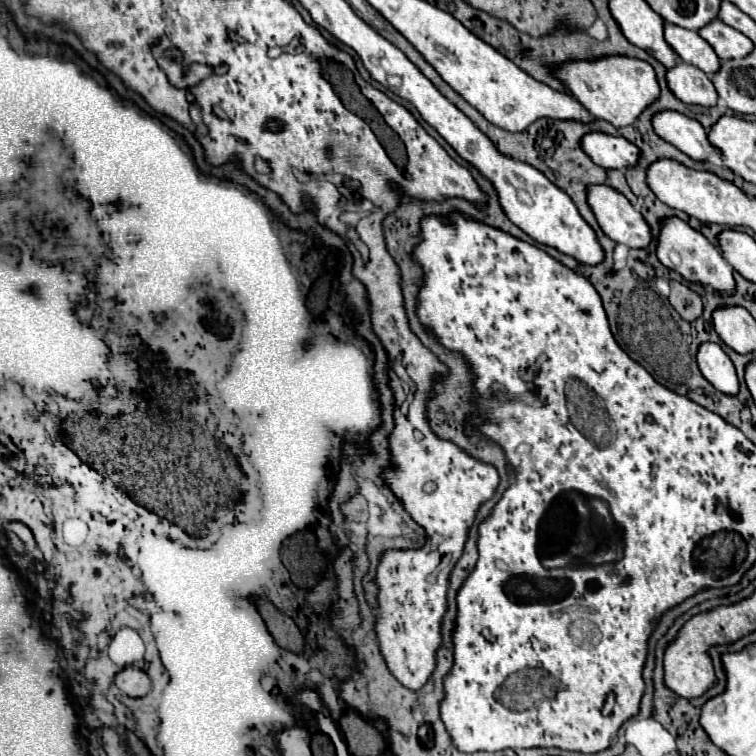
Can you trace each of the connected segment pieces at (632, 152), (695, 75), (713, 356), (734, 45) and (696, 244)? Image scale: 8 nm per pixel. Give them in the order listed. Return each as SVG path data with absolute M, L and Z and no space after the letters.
M591 132L583 136L583 150L587 150L587 156L595 164L607 170L633 168L637 166L639 156L641 156L641 150L629 140L621 136L601 134L601 132Z
M679 62L675 68L667 70L667 84L671 92L685 104L697 104L705 108L717 104L719 96L709 76L687 62Z
M705 342L703 346L699 346L697 364L699 364L703 376L719 392L729 394L729 396L739 394L739 380L737 380L735 366L733 366L731 358L721 350L721 346L717 346L713 342Z
M711 22L711 26L703 26L703 30L699 30L701 38L705 38L713 50L717 52L717 56L721 60L733 60L733 58L745 58L755 44L741 34L739 30L719 22Z
M679 218L663 220L663 230L661 230L661 236L659 236L659 246L657 246L657 258L667 268L679 272L687 282L711 286L717 294L725 294L725 296L735 294L733 268L725 262L719 248L713 246L703 234L699 234L697 230L693 230L691 226L687 226Z

